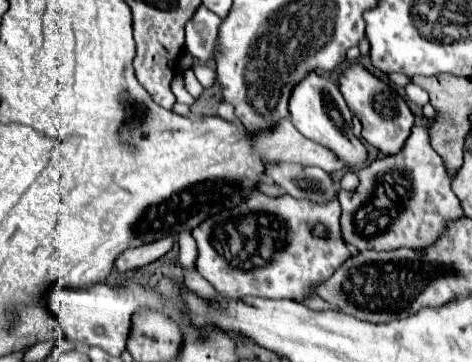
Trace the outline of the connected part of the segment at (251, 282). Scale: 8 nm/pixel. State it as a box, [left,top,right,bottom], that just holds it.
[192,195,351,301]

